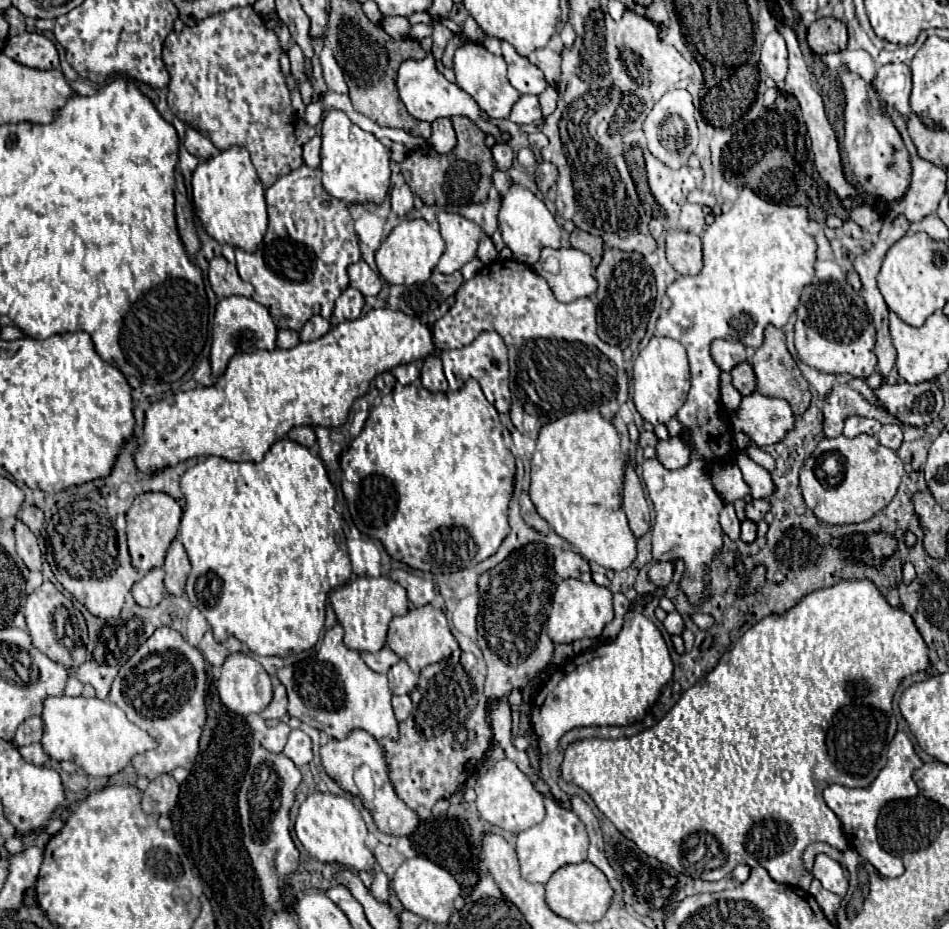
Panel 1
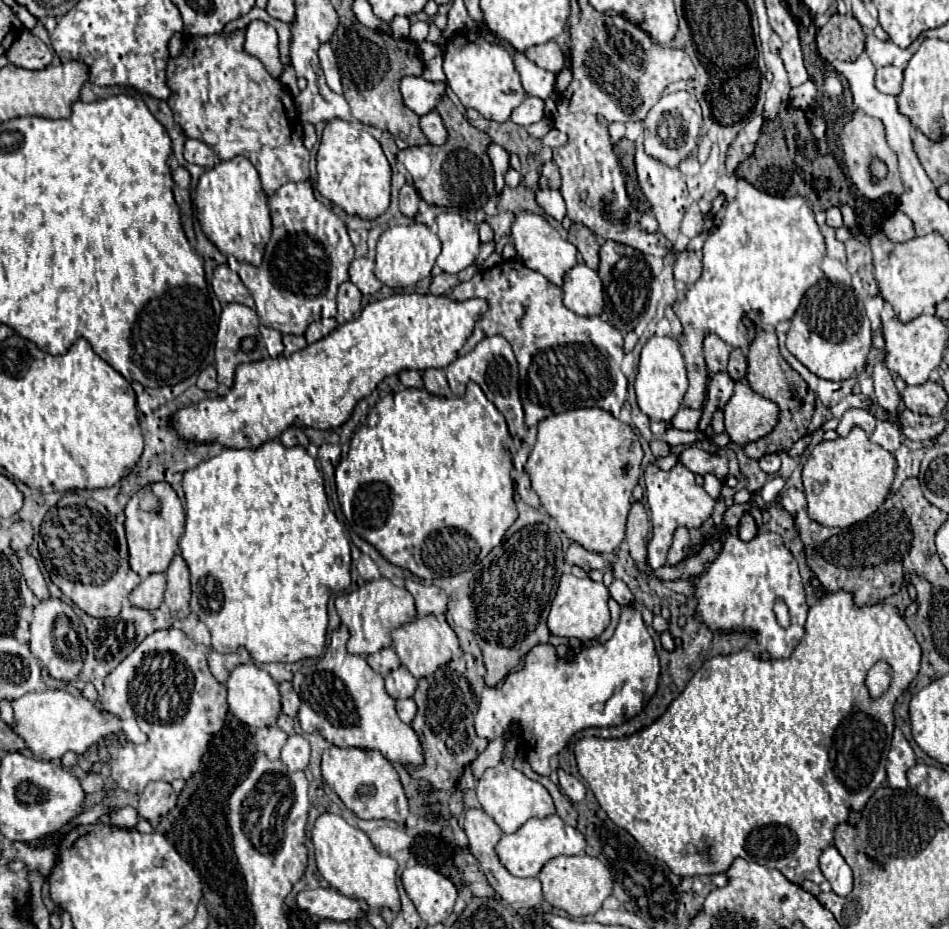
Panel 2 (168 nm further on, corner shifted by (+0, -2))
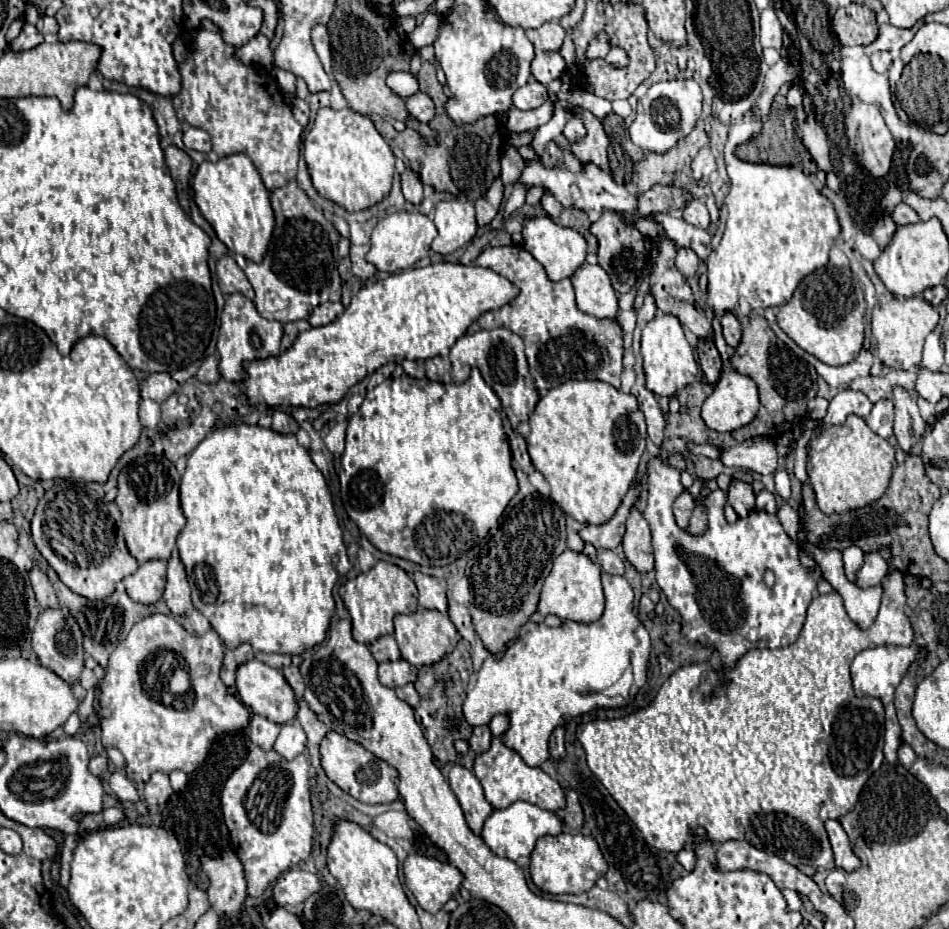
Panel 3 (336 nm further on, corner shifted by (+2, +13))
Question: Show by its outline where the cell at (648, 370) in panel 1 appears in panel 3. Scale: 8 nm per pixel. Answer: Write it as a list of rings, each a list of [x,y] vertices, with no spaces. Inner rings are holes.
[[[659,314],[643,328],[641,354],[643,354],[645,378],[647,378],[645,386],[655,396],[675,396],[679,390],[693,384],[699,376],[693,348],[685,338],[681,322],[673,314]]]

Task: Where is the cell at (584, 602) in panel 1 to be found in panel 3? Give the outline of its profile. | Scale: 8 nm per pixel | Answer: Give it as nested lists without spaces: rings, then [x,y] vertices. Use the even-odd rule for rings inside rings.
[[[565,550],[561,556],[557,556],[549,576],[545,578],[537,610],[543,616],[555,614],[563,620],[575,620],[575,622],[587,624],[587,622],[595,622],[601,618],[603,606],[605,606],[605,596],[603,596],[603,588],[601,588],[599,566],[593,564],[583,552]]]

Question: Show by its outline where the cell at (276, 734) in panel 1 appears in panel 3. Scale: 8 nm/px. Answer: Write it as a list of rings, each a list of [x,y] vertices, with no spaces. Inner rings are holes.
[[[253,714],[251,716],[251,724],[249,724],[249,738],[263,750],[271,750],[275,740],[277,740],[277,734],[279,734],[281,726],[275,724],[275,722],[269,722],[267,718],[259,716],[259,714]]]

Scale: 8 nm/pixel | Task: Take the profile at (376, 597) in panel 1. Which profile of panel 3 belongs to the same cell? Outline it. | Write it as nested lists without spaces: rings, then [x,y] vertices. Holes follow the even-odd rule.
[[[377,562],[369,572],[343,584],[339,594],[353,620],[353,638],[363,644],[371,644],[381,636],[393,634],[393,618],[397,614],[413,614],[417,610],[415,582],[405,570],[389,562]]]

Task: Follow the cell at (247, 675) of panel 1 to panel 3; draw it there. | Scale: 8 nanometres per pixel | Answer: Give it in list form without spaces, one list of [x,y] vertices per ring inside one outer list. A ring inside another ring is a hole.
[[[249,660],[243,666],[239,666],[237,670],[237,694],[241,698],[241,702],[255,714],[265,716],[267,720],[275,722],[275,724],[285,724],[291,722],[299,710],[297,706],[297,698],[293,688],[287,684],[287,680],[283,678],[283,674],[259,660]]]

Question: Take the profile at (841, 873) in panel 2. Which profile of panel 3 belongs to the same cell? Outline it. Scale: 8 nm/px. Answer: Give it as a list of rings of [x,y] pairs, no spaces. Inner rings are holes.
[[[827,820],[825,822],[831,846],[833,846],[833,854],[835,854],[835,864],[847,872],[853,872],[861,866],[861,860],[855,856],[847,832],[843,830],[843,826],[839,824],[839,820]]]

